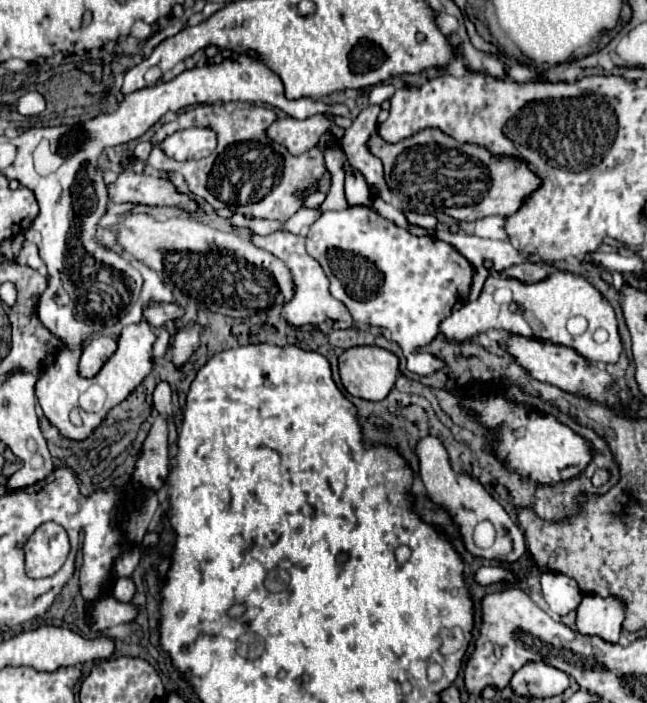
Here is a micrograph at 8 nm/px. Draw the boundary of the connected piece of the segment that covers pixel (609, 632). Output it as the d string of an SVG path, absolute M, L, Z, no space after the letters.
M585 595L577 607L577 631L583 635L597 635L603 641L617 643L623 621L625 605L613 597Z

